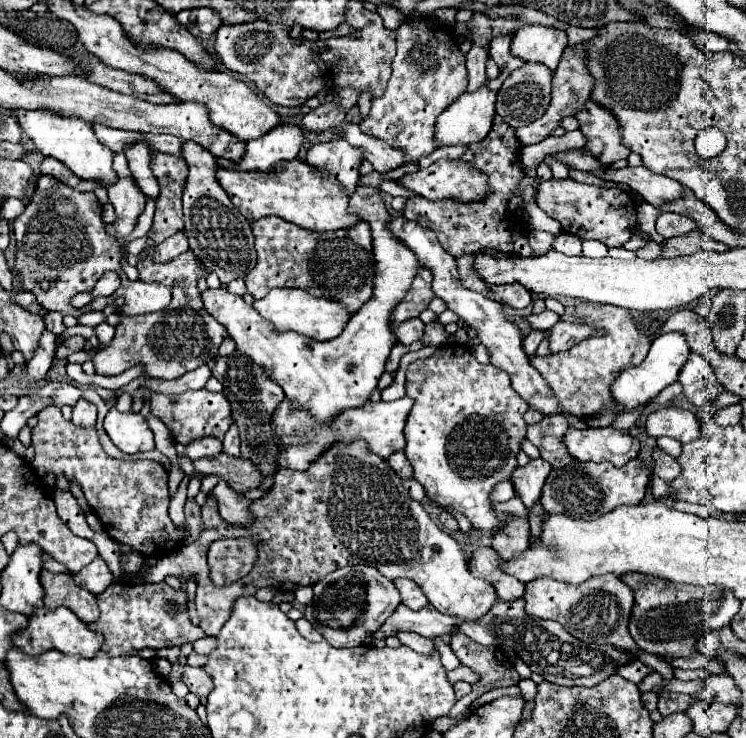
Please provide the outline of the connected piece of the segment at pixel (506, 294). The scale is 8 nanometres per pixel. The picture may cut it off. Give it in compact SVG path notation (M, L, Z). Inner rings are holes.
M504 284L502 288L496 288L490 292L494 292L504 304L512 306L512 308L526 308L530 304L530 292L524 292L524 288L520 288L520 284Z

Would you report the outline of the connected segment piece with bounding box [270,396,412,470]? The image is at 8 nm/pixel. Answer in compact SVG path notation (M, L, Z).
M408 396L394 400L394 402L366 402L358 408L342 410L334 420L330 422L316 422L304 408L292 404L292 400L284 398L280 406L272 414L272 432L276 438L276 444L280 444L280 452L276 456L276 468L292 468L292 470L306 470L312 462L316 462L316 456L320 458L322 452L330 450L336 444L348 444L354 440L364 440L368 450L376 456L388 460L392 454L404 450L404 424L406 416L412 408L412 400Z

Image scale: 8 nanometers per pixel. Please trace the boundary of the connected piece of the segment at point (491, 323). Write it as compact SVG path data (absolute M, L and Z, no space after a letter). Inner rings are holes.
M404 216L394 218L394 220L390 222L390 230L392 230L392 234L394 234L398 240L402 240L402 242L418 256L418 260L420 260L422 266L426 266L426 268L432 270L432 276L434 276L434 280L432 280L432 290L434 290L434 294L436 294L438 298L442 298L442 300L446 302L446 306L448 306L452 312L456 312L470 328L476 328L476 330L478 330L480 342L482 342L482 344L490 350L490 354L492 354L492 364L494 364L496 368L504 368L504 370L510 374L512 388L528 402L528 406L534 408L534 410L538 410L538 412L542 412L544 416L560 414L560 416L564 416L564 418L568 420L568 426L572 426L572 428L578 428L578 430L588 428L583 419L580 420L580 418L576 418L576 416L572 416L572 414L562 412L560 402L556 400L556 396L554 396L552 390L548 388L546 380L540 376L540 372L538 372L536 368L530 366L530 360L526 358L526 354L524 354L524 350L522 350L520 330L518 330L516 324L512 324L512 322L506 320L506 316L504 316L504 306L498 304L498 302L494 302L494 300L488 300L488 298L484 298L482 294L472 292L472 290L468 290L468 288L462 286L462 282L460 282L460 278L458 278L456 260L454 260L452 256L448 256L448 252L444 252L444 248L440 246L436 234L434 234L432 230L428 230L428 228L422 228L422 226L418 226L418 224L406 220Z

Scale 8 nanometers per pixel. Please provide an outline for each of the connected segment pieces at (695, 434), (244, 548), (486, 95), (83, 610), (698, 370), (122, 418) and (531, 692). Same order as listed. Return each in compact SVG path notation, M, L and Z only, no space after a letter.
M664 406L646 418L646 432L652 438L674 438L682 444L700 438L700 422L696 416L680 406Z
M222 538L207 553L210 578L216 586L226 586L246 576L256 560L256 546L250 540Z
M478 88L476 92L464 92L464 96L460 96L460 100L456 100L456 104L448 106L436 120L436 144L438 148L442 146L470 146L474 142L480 142L488 136L490 128L492 128L492 120L496 114L496 92L484 88Z
M48 570L40 572L40 584L46 592L44 606L48 610L56 610L60 606L66 606L72 610L82 622L90 624L98 620L98 604L96 596L90 592L84 592L72 582L72 576L68 574L52 574Z
M690 352L686 364L680 370L678 380L684 386L684 396L696 406L708 406L716 400L718 394L724 392L712 372L710 362L698 352Z
M110 408L104 418L104 430L112 444L124 454L140 454L154 450L154 434L142 414Z
M520 680L518 686L520 686L520 690L522 690L522 698L526 700L526 704L524 704L524 712L522 712L522 718L524 718L524 720L530 720L530 718L532 718L532 708L534 708L536 684L534 684L532 680Z

